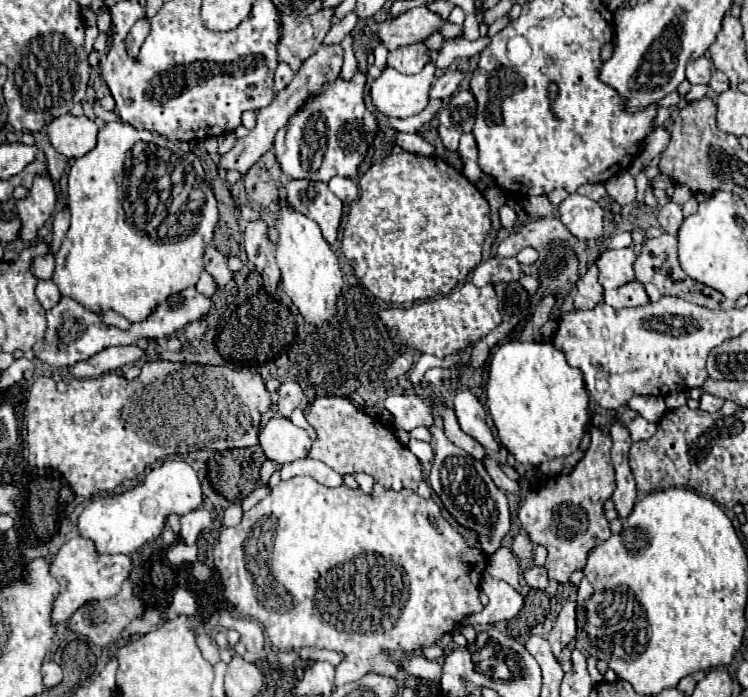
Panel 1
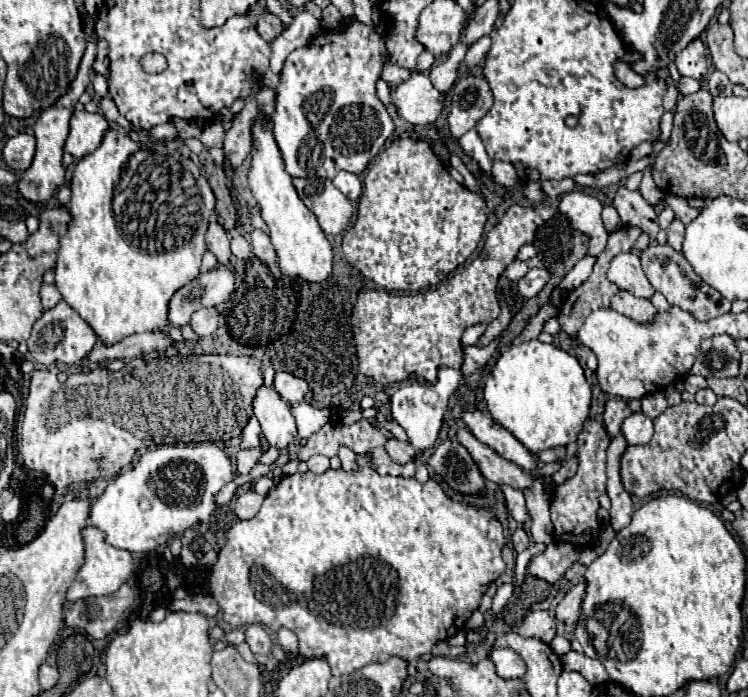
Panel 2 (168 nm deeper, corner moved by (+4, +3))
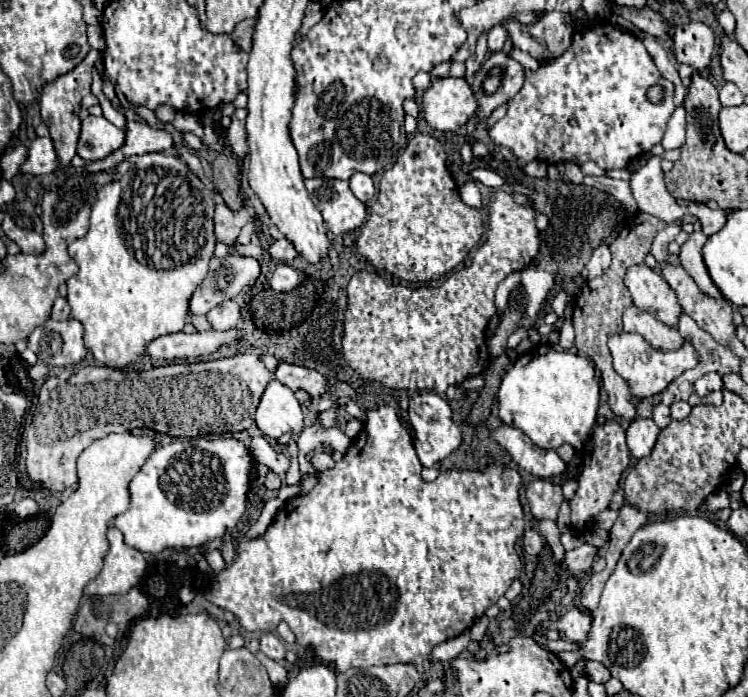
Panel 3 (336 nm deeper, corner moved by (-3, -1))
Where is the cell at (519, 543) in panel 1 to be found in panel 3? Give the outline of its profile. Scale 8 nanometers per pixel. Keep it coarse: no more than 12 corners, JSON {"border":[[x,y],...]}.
{"border":[[529,527],[523,535],[523,547],[529,555],[539,555],[543,539]]}

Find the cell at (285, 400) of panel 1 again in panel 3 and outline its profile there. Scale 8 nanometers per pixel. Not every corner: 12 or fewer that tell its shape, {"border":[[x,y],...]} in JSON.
{"border":[[279,363],[275,379],[293,391],[319,397],[325,379],[319,373]]}

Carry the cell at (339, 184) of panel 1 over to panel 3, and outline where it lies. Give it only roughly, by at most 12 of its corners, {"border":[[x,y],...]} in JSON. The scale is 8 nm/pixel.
{"border":[[365,173],[349,179],[353,195],[363,203],[375,195],[373,179]]}

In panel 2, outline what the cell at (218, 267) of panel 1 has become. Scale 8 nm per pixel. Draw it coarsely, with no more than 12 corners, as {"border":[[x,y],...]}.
{"border":[[214,217],[206,233],[206,245],[228,265],[230,235]]}

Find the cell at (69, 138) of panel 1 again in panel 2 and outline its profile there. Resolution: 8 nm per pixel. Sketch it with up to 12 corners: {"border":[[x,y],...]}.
{"border":[[74,111],[64,151],[80,159],[100,145],[104,115]]}

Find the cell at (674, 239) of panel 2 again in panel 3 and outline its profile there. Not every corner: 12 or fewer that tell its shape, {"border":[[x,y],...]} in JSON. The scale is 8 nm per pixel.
{"border":[[693,231],[681,245],[681,265],[699,289],[721,297],[703,265],[701,247],[707,237]]}

